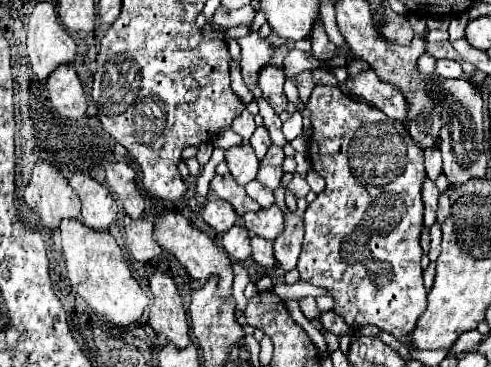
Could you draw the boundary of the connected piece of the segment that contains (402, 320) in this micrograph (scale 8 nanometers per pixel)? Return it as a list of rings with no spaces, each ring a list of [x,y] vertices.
[[[316,85],[308,105],[310,109],[310,121],[312,121],[312,135],[308,141],[308,159],[312,163],[312,169],[318,171],[324,179],[326,179],[326,189],[322,193],[318,193],[318,197],[308,205],[306,213],[304,213],[304,243],[302,243],[302,253],[298,257],[298,271],[300,271],[300,279],[312,283],[312,285],[320,285],[320,287],[328,287],[332,291],[332,297],[336,299],[334,311],[340,313],[344,317],[344,321],[350,327],[364,327],[364,325],[376,325],[382,331],[394,335],[396,339],[408,335],[418,317],[424,313],[426,309],[426,289],[422,283],[422,267],[420,267],[420,257],[422,257],[422,247],[420,247],[420,231],[422,231],[422,197],[420,197],[420,187],[422,181],[426,177],[424,171],[424,151],[414,143],[414,139],[410,139],[404,123],[394,121],[386,115],[382,115],[380,109],[364,103],[364,101],[356,101],[352,97],[348,97],[346,93],[340,91],[340,87],[328,87],[328,85]]]

